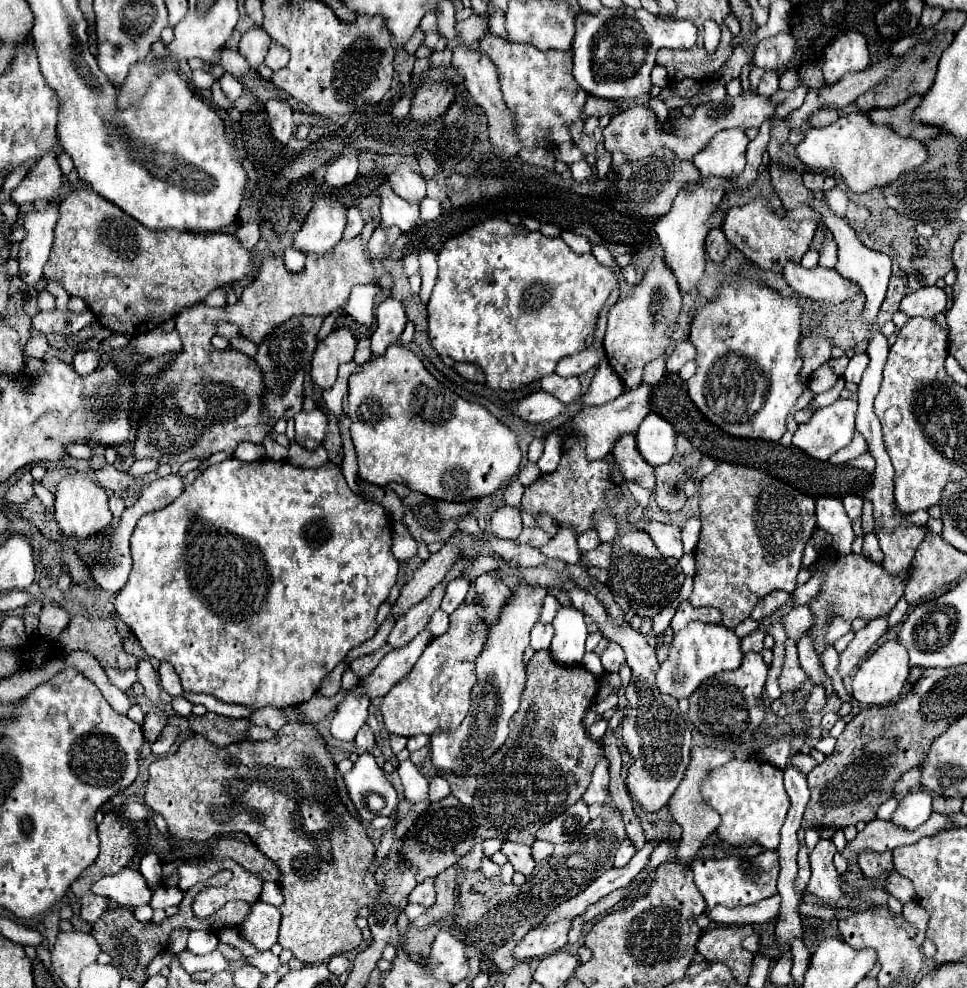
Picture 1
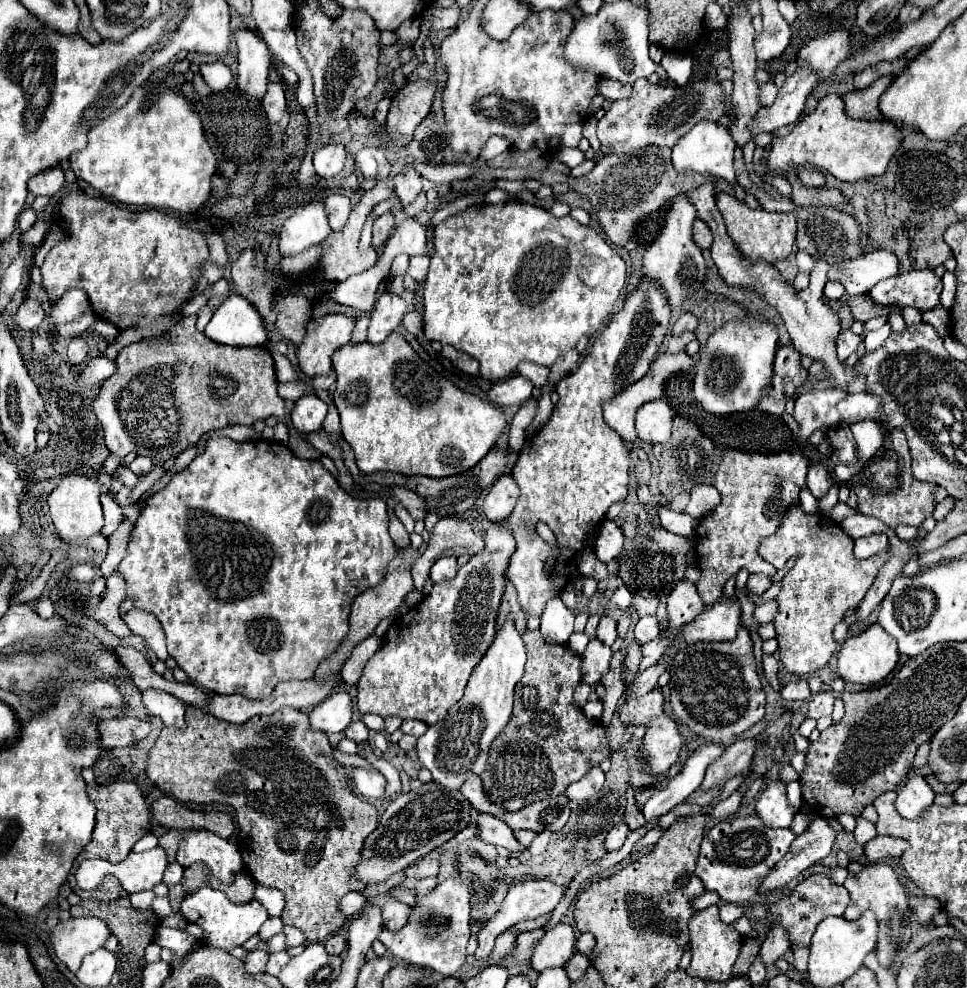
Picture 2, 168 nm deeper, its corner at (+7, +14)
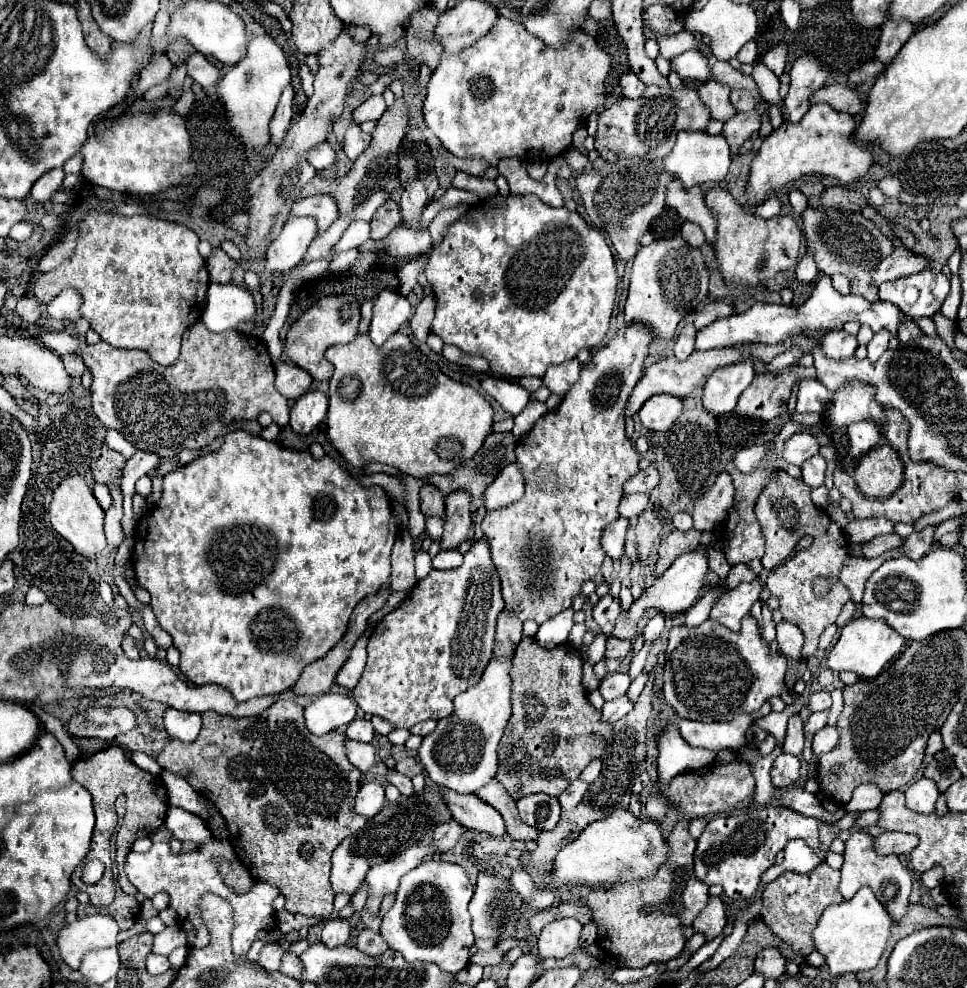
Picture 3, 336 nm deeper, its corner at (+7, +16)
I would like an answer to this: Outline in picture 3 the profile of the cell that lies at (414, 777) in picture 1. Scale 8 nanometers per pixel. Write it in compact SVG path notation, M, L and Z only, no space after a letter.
M389 770L386 777L391 784L398 788L402 795L410 797L414 794L412 781L407 776L397 771Z

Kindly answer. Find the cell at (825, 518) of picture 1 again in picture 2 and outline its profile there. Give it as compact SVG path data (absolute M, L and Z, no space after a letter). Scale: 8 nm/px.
M814 464L814 466L808 468L806 486L808 486L808 490L810 490L816 498L824 496L824 494L828 492L830 484L832 484L832 478L831 475L828 474L826 466L822 466L822 464Z

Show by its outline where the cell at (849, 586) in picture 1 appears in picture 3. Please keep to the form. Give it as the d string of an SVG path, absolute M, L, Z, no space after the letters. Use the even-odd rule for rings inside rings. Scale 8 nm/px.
M776 472L774 478L770 480L770 484L760 494L756 508L754 508L756 518L762 526L764 538L766 538L766 554L762 558L762 564L766 570L772 570L766 580L766 586L768 586L770 594L780 600L782 618L802 630L804 646L802 646L800 654L804 660L808 660L816 654L818 640L820 640L822 632L830 624L836 622L842 606L848 600L852 600L850 590L838 582L834 584L832 592L826 598L818 598L812 592L812 580L816 580L818 576L826 576L826 578L836 580L836 576L840 574L844 560L850 556L850 552L848 552L848 540L846 540L844 532L838 528L838 524L832 522L824 510L820 510L812 504L810 490L812 490L810 486L792 478L790 474ZM804 536L814 538L812 546L804 552L796 552L790 560L786 560L792 554L792 550L796 548L798 540Z

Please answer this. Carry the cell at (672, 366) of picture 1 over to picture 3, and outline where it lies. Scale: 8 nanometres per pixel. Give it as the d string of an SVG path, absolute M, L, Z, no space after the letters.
M686 324L674 340L674 356L678 360L686 360L692 354L694 338L696 338L696 328L692 324Z

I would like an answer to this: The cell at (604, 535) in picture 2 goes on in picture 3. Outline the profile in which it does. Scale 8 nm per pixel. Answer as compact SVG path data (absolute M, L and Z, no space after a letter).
M618 518L614 524L608 524L602 532L602 548L606 556L620 558L624 554L624 534L628 528L626 518Z

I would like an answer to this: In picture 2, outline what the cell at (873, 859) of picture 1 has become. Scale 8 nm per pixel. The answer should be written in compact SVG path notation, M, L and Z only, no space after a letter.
M876 836L872 838L866 846L866 858L870 862L876 860L884 860L884 858L894 858L894 856L902 856L906 850L910 848L908 842L904 842L902 838L894 838L894 836Z

